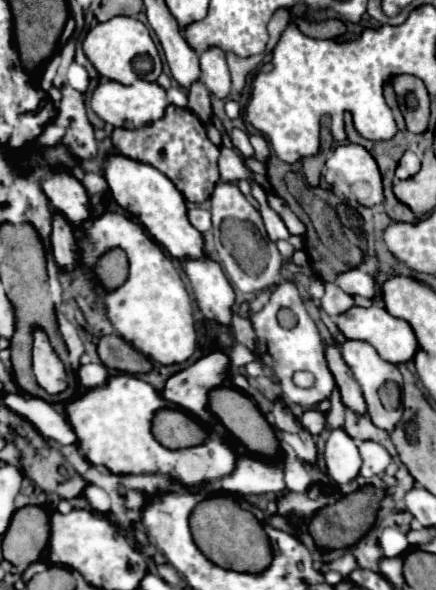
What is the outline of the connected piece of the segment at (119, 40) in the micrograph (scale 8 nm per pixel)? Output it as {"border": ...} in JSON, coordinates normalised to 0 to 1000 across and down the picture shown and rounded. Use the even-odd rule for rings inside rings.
{"border":[[[261,27],[248,37],[220,41],[197,58],[188,78],[193,78],[193,92],[202,95],[211,112],[225,119],[225,125],[243,129],[248,136],[266,136],[275,142],[303,142],[317,132],[358,139],[358,132],[372,122],[372,105],[367,105],[358,75],[344,64],[339,47],[321,34],[298,27]],[[321,102],[330,105],[330,112],[317,108]]]}

